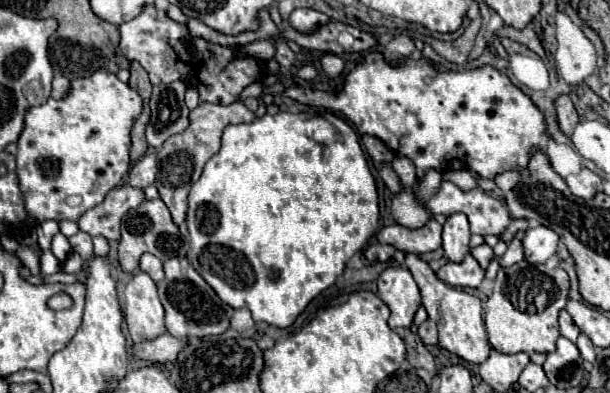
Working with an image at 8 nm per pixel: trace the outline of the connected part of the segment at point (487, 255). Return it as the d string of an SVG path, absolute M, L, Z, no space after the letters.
M487 243L481 245L481 247L471 249L471 255L477 259L477 263L479 263L483 269L487 269L487 265L491 263L491 259L495 257L495 255L493 255L493 249L491 249Z

